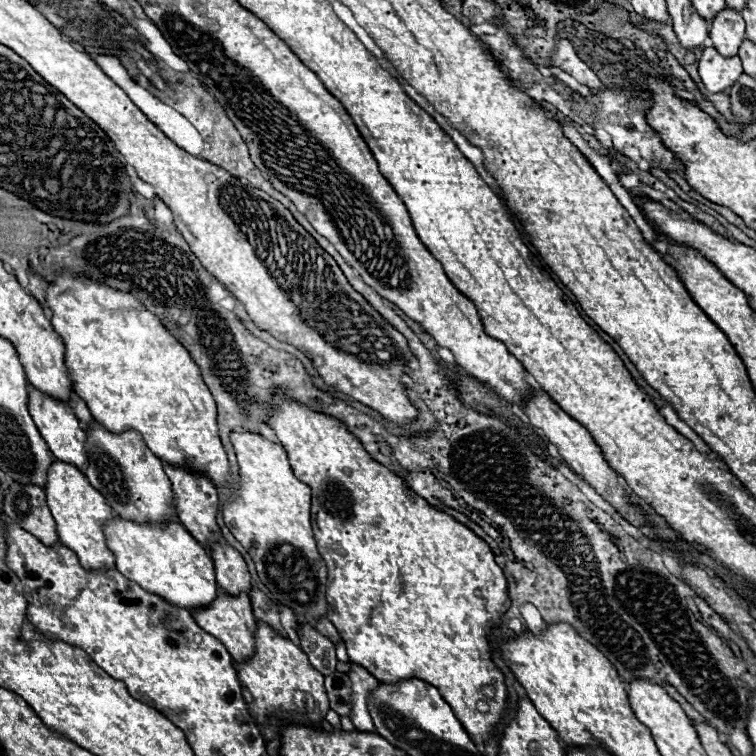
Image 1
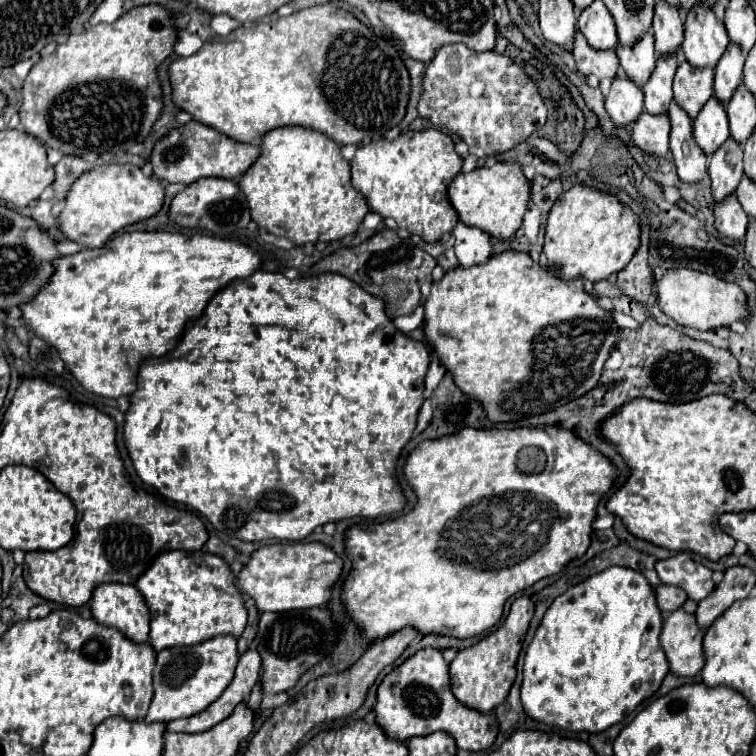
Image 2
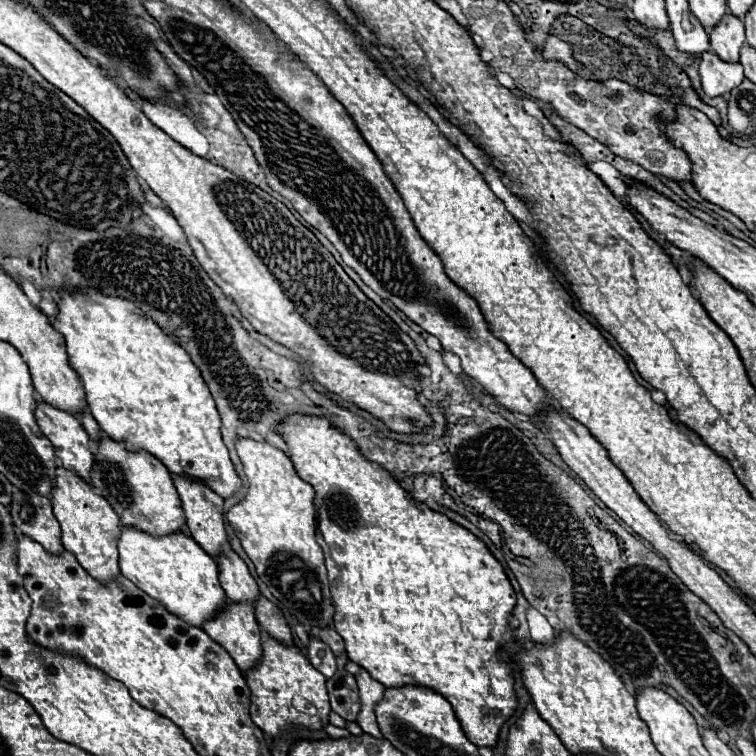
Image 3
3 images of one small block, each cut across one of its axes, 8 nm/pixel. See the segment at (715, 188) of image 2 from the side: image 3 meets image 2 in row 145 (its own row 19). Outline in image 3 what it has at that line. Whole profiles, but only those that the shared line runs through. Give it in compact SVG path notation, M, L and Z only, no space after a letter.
M726 14L710 32L710 46L724 62L738 62L744 42L744 22L732 14Z

